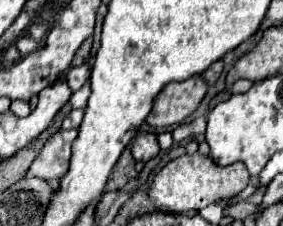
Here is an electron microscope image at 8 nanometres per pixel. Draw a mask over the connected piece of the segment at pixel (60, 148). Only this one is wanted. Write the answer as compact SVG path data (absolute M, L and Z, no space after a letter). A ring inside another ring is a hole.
M59 130L53 134L31 164L31 174L41 180L61 180L69 170L71 144L75 138L77 130Z

